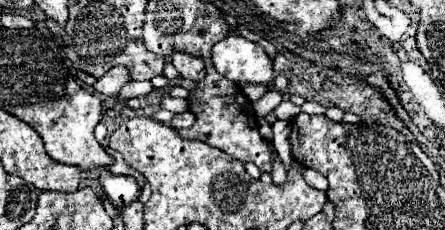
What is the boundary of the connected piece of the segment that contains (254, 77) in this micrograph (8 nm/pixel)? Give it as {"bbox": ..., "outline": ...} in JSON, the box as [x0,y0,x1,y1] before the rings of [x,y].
{"bbox":[212,34,274,84],"outline":[[[230,34],[212,48],[212,62],[218,74],[234,84],[270,84],[274,80],[272,60],[260,44]]]}

